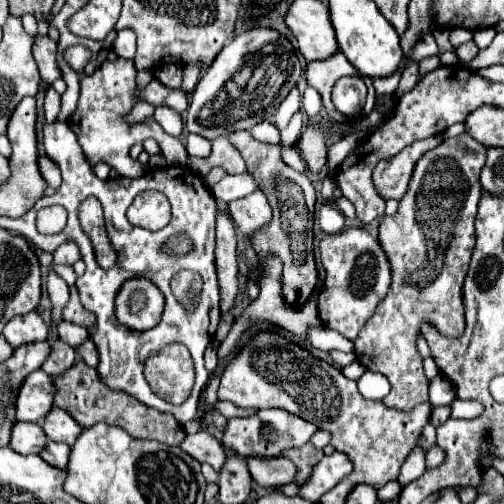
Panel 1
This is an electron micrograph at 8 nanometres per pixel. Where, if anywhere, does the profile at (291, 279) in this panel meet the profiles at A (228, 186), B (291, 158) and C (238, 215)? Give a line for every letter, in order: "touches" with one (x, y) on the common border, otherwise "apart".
A: touches (255, 178)
B: touches (289, 165)
C: touches (271, 213)

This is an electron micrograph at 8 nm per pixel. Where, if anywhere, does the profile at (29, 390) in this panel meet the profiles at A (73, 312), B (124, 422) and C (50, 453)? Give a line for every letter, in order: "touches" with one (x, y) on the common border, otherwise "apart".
A: apart
B: touches (55, 390)
C: apart

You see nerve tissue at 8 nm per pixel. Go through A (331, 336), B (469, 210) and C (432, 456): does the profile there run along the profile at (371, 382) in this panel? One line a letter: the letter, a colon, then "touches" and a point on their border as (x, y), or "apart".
A: apart
B: touches (386, 377)
C: apart

